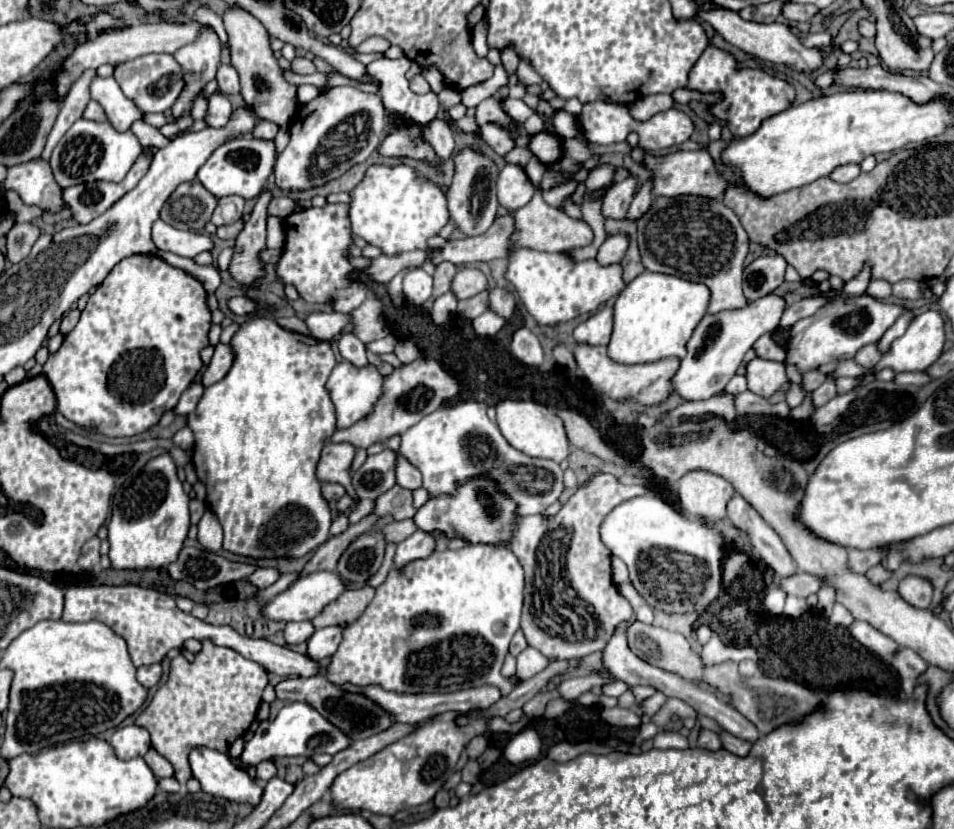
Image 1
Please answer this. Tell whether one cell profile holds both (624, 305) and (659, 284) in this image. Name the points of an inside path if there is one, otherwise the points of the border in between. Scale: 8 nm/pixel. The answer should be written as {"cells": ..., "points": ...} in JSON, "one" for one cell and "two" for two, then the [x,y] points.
{"cells":"one","points":[[631,307]]}

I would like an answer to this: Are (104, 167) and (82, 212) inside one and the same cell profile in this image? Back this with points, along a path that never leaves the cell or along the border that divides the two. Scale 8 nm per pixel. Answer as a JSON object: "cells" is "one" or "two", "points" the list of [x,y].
{"cells":"two","points":[[62,189],[89,182],[122,182],[129,173],[129,170],[135,165],[137,158],[144,152]]}

